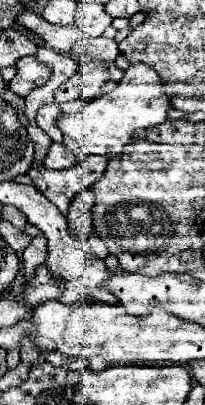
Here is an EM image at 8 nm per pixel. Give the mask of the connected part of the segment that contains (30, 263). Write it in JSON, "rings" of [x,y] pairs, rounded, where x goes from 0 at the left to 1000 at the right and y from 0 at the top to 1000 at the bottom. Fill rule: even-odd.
{"rings":[[[215,580],[156,585],[146,605],[107,620],[107,644],[117,644],[117,684],[146,689],[166,679],[166,664],[224,644],[224,585]]]}

